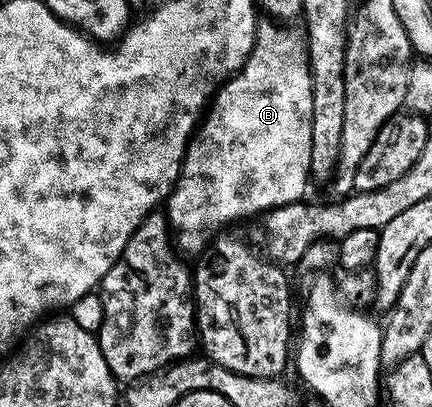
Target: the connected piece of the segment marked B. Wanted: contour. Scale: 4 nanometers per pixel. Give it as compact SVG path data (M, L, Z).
M263 21L258 24L255 36L255 48L249 53L243 68L236 75L232 75L222 87L216 90L196 132L191 136L191 144L183 158L183 164L179 170L179 179L174 189L165 200L165 214L167 222L174 232L173 243L184 256L198 256L207 244L214 240L215 236L224 230L226 223L235 223L238 219L247 219L250 215L258 216L266 213L273 207L284 207L290 203L300 202L307 191L309 184L309 149L311 148L311 118L313 117L313 85L311 84L311 70L307 64L307 45L299 35L287 25L280 25L275 21Z

